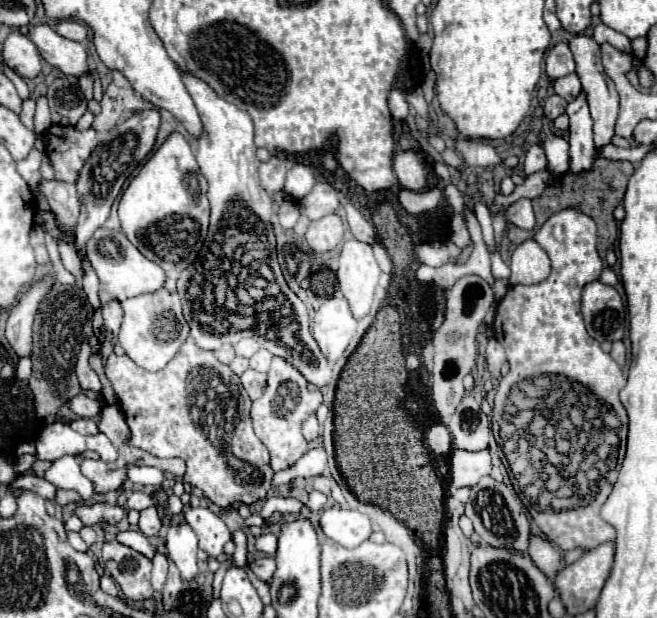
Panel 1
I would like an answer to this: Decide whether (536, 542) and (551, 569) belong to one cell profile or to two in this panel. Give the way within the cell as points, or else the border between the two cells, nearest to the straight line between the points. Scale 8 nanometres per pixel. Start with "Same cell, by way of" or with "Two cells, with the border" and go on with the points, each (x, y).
Same cell, by way of (547, 556)

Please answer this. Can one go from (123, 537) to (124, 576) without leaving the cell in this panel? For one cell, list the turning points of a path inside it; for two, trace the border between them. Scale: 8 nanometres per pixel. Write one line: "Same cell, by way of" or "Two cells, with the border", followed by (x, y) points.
Two cells, with the border (115, 537), (121, 544), (140, 552), (145, 558), (152, 561)

